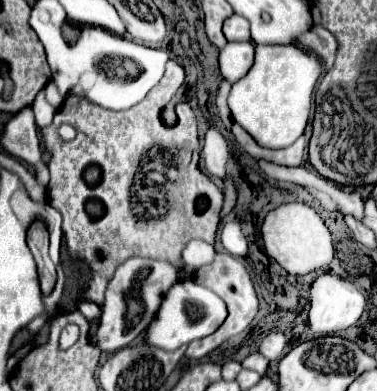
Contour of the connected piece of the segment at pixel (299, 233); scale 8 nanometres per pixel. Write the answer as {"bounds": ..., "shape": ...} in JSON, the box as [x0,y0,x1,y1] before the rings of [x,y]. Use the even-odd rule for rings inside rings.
{"bounds":[261,202,335,274],"shape":[[[293,202],[281,204],[279,208],[271,210],[261,226],[265,254],[277,260],[289,274],[309,274],[323,266],[329,266],[335,258],[333,236],[325,224],[325,220],[307,204]]]}

